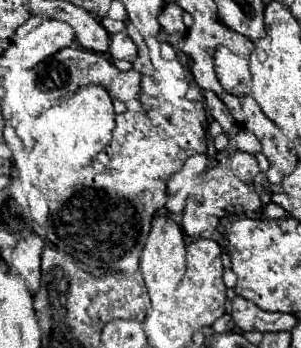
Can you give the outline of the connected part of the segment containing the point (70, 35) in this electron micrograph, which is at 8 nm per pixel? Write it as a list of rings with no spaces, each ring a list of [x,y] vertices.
[[[44,17],[36,29],[16,41],[16,53],[20,55],[20,61],[30,69],[62,47],[74,45],[74,41],[76,33],[68,23]]]

